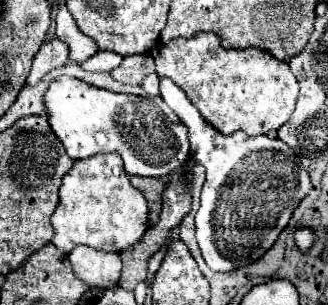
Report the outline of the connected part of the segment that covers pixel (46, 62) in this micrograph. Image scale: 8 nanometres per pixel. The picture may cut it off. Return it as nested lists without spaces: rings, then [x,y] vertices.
[[[59,38],[45,40],[33,58],[33,66],[31,66],[27,84],[37,84],[49,70],[63,66],[67,60],[69,60],[69,48]]]

